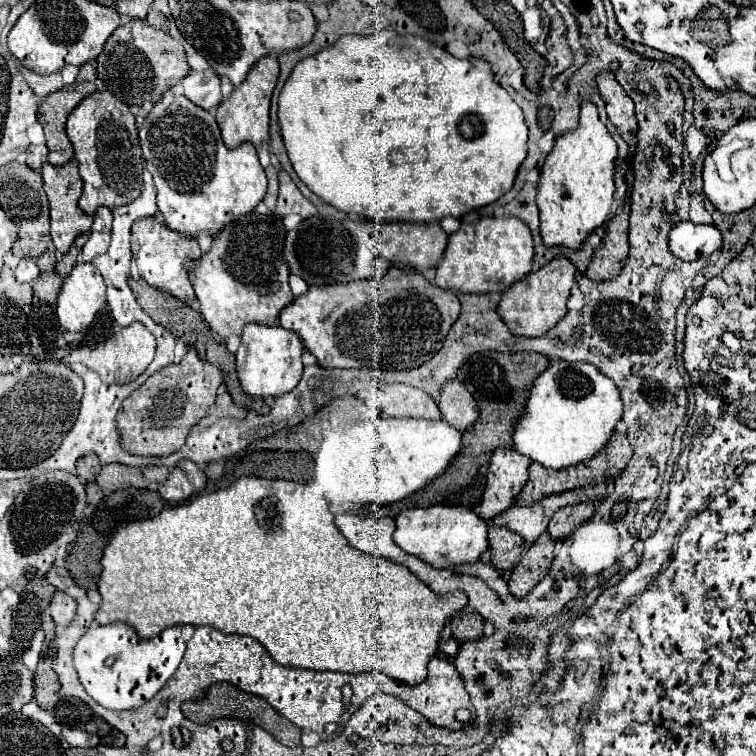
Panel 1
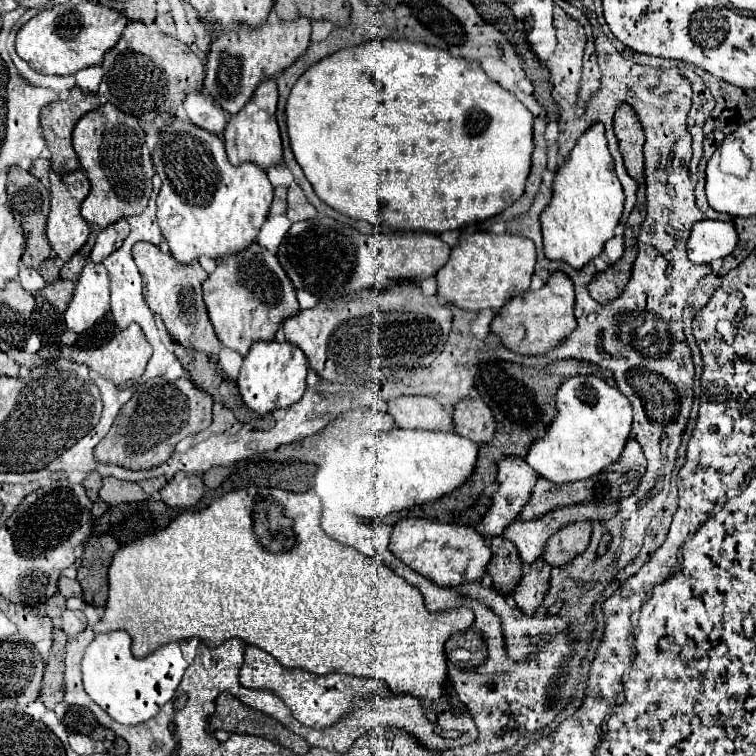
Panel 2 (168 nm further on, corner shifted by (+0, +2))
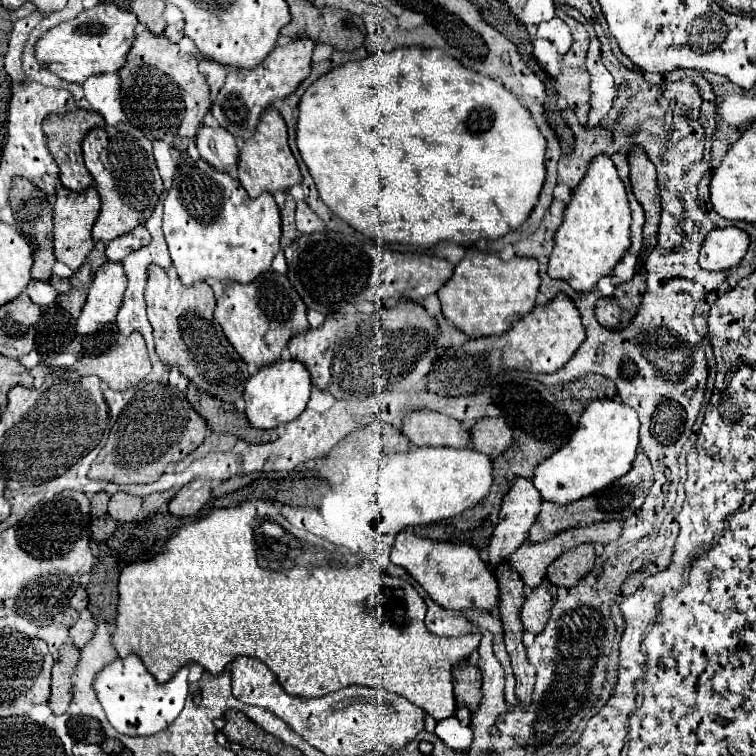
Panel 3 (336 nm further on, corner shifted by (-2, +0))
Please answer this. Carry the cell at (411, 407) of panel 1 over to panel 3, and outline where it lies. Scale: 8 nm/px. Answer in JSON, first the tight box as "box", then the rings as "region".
{"box":[402,409,470,447],"region":[[[430,409],[408,411],[402,419],[402,433],[414,445],[466,447],[470,443],[470,433],[462,429],[460,421]]]}

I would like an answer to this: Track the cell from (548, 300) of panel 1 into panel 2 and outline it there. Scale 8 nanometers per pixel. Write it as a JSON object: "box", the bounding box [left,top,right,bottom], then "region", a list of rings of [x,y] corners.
{"box":[490,271,574,355],"region":[[[556,271],[540,291],[526,291],[520,297],[514,297],[490,325],[490,331],[500,337],[502,345],[520,355],[546,355],[574,329],[574,285],[560,271]]]}

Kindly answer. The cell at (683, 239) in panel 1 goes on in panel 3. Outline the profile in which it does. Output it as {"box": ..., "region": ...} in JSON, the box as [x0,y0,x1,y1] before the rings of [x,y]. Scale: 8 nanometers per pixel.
{"box":[700,227,750,271],"region":[[[738,227],[714,229],[700,247],[700,267],[706,271],[726,271],[740,263],[748,249],[750,237]]]}

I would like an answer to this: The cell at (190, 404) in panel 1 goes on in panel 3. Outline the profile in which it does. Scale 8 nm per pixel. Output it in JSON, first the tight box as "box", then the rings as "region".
{"box":[88,383,208,483],"region":[[[148,383],[134,393],[132,401],[120,413],[88,477],[114,483],[152,483],[164,473],[168,463],[180,461],[192,453],[204,441],[206,433],[208,423],[200,419],[184,395],[178,395],[176,387]]]}

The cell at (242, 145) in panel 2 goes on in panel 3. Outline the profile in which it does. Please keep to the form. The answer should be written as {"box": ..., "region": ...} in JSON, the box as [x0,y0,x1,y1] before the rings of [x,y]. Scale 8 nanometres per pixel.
{"box":[238,107,300,197],"region":[[[266,107],[266,111],[260,117],[260,123],[256,125],[256,131],[250,139],[246,139],[240,147],[238,155],[238,179],[242,187],[248,191],[248,195],[256,197],[264,191],[286,191],[290,185],[300,183],[300,169],[298,163],[288,147],[288,135],[286,135],[286,123],[276,107]]]}

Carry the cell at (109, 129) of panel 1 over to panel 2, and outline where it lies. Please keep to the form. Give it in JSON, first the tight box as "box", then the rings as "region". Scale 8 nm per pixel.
{"box":[74,103,152,229],"region":[[[112,103],[86,113],[74,127],[74,151],[92,185],[90,195],[82,203],[82,217],[96,229],[106,229],[114,221],[138,215],[146,209],[152,193],[152,157],[144,145],[144,131],[138,119],[122,113]]]}

